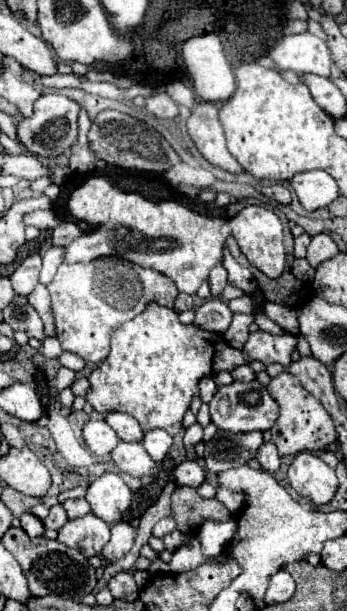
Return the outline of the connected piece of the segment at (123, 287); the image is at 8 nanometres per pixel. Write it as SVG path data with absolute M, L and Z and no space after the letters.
M117 256L97 258L89 264L63 262L47 288L51 292L51 310L55 316L57 338L63 350L79 354L85 362L93 364L99 364L107 358L109 340L115 328L141 314L151 302L173 308L179 294L173 282L163 274L155 270L145 270Z

